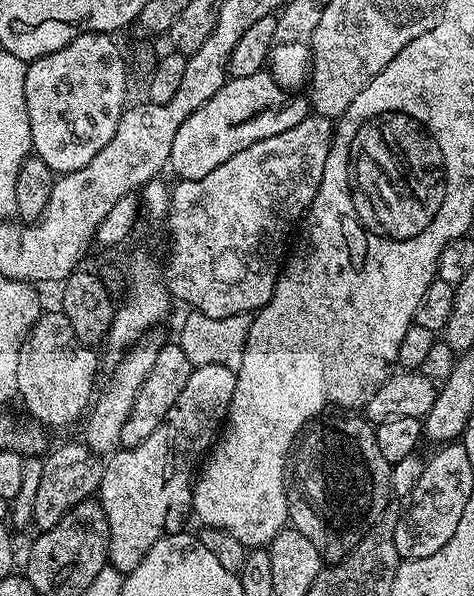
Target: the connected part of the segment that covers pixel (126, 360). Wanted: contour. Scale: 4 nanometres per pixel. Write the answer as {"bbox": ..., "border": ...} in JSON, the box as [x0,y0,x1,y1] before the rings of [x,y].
{"bbox":[82,329,166,457],"border":[[[153,329],[140,336],[137,343],[133,343],[127,351],[119,356],[116,368],[108,379],[108,384],[95,396],[90,410],[87,412],[84,423],[82,441],[92,450],[93,455],[108,457],[120,447],[122,425],[126,425],[126,417],[130,417],[130,409],[134,409],[134,397],[138,397],[138,389],[142,389],[142,381],[150,373],[150,365],[158,357],[158,349],[166,342],[163,330]]]}

